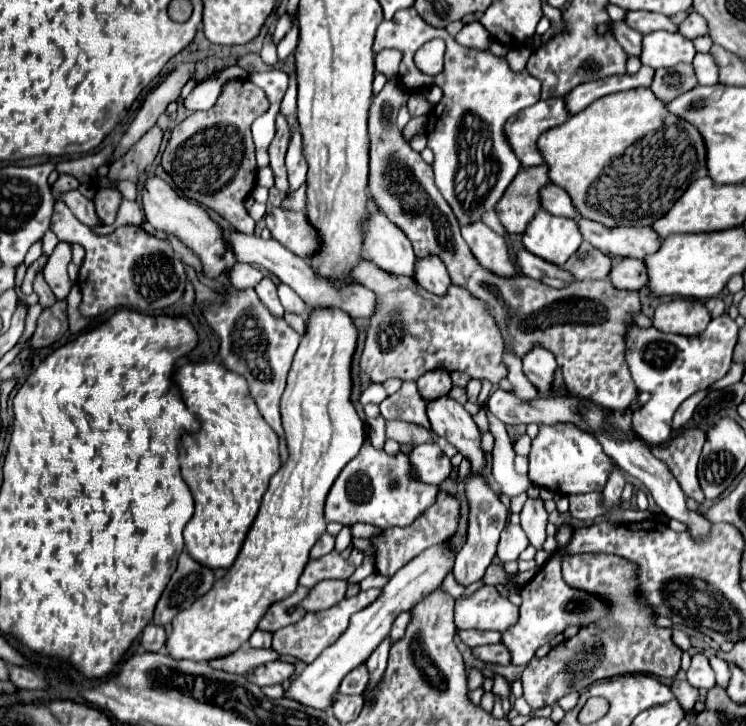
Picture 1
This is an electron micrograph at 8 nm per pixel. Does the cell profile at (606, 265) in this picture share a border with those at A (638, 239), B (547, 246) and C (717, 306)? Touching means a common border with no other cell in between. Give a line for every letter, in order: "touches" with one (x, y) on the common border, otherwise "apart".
A: touches (599, 249)
B: touches (572, 253)
C: apart

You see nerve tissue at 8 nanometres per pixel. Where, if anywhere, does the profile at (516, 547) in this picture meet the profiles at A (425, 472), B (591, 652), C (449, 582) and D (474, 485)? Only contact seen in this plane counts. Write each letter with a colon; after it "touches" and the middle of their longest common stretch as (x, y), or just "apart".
A: apart
B: apart
C: apart
D: touches (499, 538)

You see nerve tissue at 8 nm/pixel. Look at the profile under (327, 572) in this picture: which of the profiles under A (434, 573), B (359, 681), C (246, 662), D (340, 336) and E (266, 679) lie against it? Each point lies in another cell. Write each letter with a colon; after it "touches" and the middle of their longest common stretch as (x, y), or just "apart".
A: apart
B: apart
C: apart
D: touches (302, 571)
E: apart

